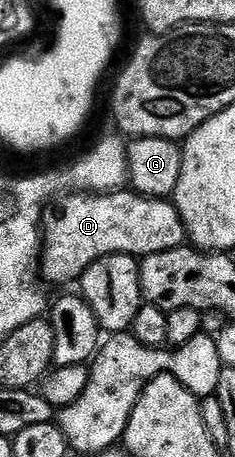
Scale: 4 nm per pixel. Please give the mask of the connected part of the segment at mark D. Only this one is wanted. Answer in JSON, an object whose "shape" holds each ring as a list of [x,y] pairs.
{"shape":[[[77,190],[74,193],[74,196],[63,197],[53,212],[46,211],[43,216],[43,251],[39,265],[42,274],[53,284],[76,281],[101,256],[120,254],[144,258],[186,243],[185,223],[168,199],[138,196],[132,190],[100,194]]]}

